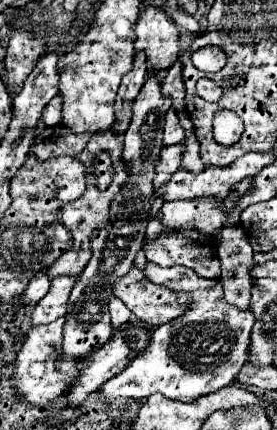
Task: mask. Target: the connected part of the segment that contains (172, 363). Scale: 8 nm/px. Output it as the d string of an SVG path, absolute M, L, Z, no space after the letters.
M149 265L145 269L145 275L157 285L191 293L193 305L181 319L159 325L151 335L147 353L131 359L131 365L127 369L103 383L99 395L147 399L153 393L161 393L169 399L187 403L233 383L237 371L247 361L249 333L255 323L253 313L225 303L219 279L201 279L195 271L181 265L173 265L167 269L159 265Z

